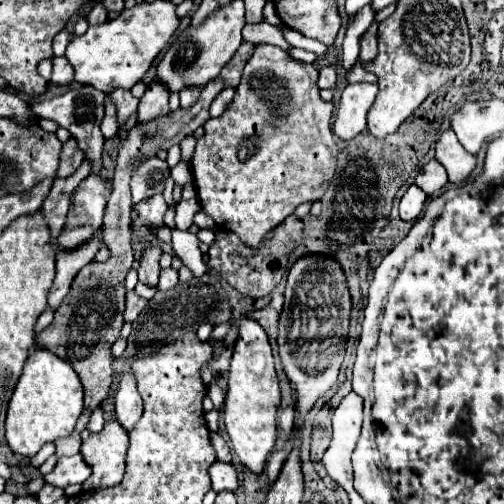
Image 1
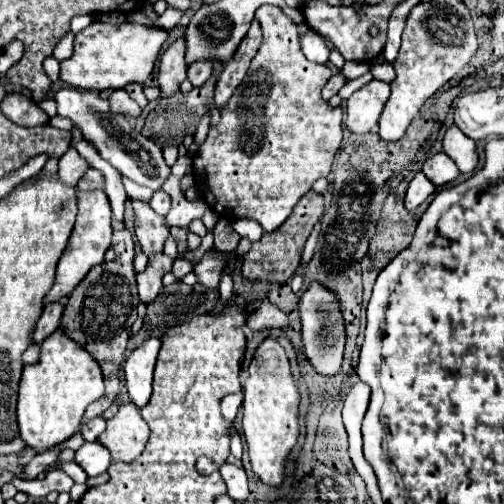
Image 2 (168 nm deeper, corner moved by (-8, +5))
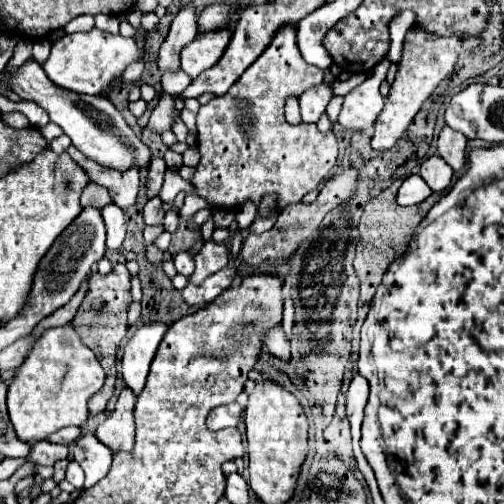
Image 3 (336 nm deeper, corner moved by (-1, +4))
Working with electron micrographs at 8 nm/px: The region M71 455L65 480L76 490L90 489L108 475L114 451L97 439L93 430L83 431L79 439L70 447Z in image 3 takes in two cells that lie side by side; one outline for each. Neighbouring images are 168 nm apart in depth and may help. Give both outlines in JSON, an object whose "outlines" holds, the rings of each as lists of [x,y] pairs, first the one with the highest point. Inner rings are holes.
{"outlines":[[[[93,430],[83,431],[71,449],[71,459],[81,466],[84,472],[84,488],[90,489],[108,475],[114,451],[97,439]]],[[[69,459],[69,463],[66,470],[65,480],[69,481],[76,490],[84,490],[84,472],[81,466],[78,465],[74,459]]]]}

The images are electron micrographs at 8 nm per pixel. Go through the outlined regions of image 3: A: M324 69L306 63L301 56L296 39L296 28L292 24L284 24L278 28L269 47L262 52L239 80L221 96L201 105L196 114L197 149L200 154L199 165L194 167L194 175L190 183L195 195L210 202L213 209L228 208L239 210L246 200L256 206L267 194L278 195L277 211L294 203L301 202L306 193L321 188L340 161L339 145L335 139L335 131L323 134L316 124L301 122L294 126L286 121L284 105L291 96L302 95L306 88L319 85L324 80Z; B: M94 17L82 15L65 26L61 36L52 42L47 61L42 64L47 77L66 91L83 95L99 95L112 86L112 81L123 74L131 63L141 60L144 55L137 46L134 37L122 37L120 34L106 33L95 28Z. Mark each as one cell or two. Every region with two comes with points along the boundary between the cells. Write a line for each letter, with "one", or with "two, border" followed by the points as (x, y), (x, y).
A: one
B: two, border (94, 28), (87, 31), (75, 31), (64, 34)

